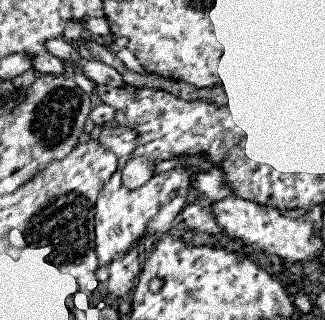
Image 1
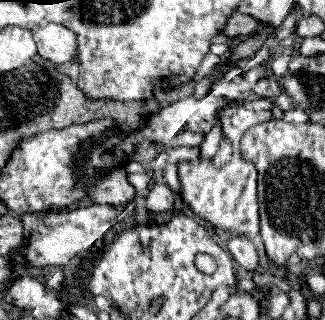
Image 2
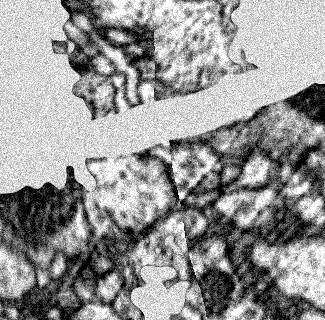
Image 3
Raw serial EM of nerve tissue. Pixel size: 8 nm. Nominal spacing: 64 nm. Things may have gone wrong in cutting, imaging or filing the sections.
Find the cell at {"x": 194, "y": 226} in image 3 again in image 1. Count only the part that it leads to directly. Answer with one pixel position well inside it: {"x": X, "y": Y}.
{"x": 202, "y": 220}

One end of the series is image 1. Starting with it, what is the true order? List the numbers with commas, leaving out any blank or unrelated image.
1, 2, 3

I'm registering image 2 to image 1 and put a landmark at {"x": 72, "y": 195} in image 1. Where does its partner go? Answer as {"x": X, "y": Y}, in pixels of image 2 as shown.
{"x": 284, "y": 162}

